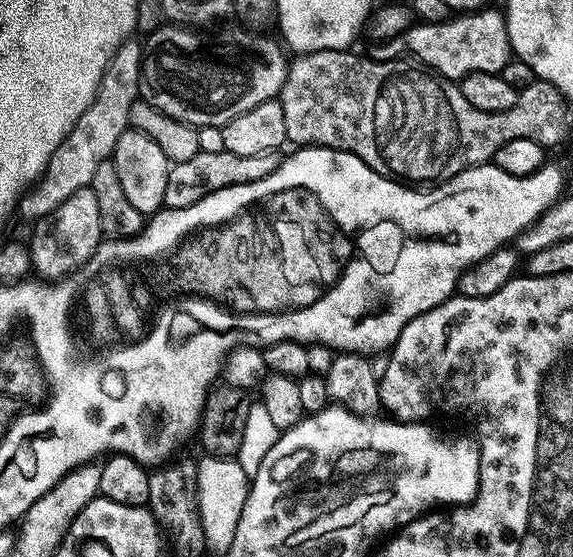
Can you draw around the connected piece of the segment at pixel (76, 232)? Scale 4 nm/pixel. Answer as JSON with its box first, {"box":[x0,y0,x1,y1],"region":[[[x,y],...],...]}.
{"box":[28,186,103,281],"region":[[[89,186],[72,193],[68,201],[57,207],[52,216],[54,231],[38,231],[28,239],[30,249],[30,266],[39,271],[46,281],[61,281],[73,276],[77,269],[85,268],[86,262],[92,258],[103,242],[100,229],[100,208],[96,205],[96,193]]]}

